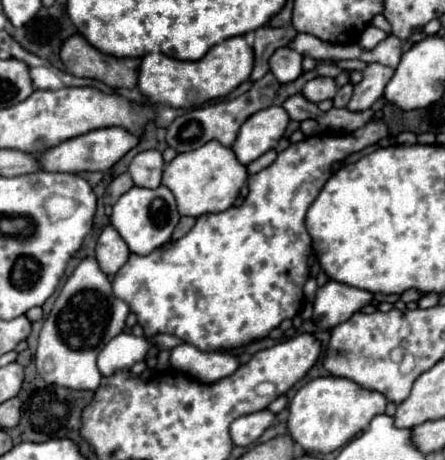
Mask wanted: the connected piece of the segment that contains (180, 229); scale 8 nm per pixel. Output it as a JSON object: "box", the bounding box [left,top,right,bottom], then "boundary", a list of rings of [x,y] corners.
{"box":[173,216,195,240],"boundary":[[[183,216],[181,220],[179,220],[179,224],[177,224],[177,228],[175,228],[175,232],[173,232],[173,240],[177,240],[177,238],[181,238],[181,236],[185,236],[191,228],[193,228],[193,224],[195,224],[195,218],[191,218],[191,216]]]}

